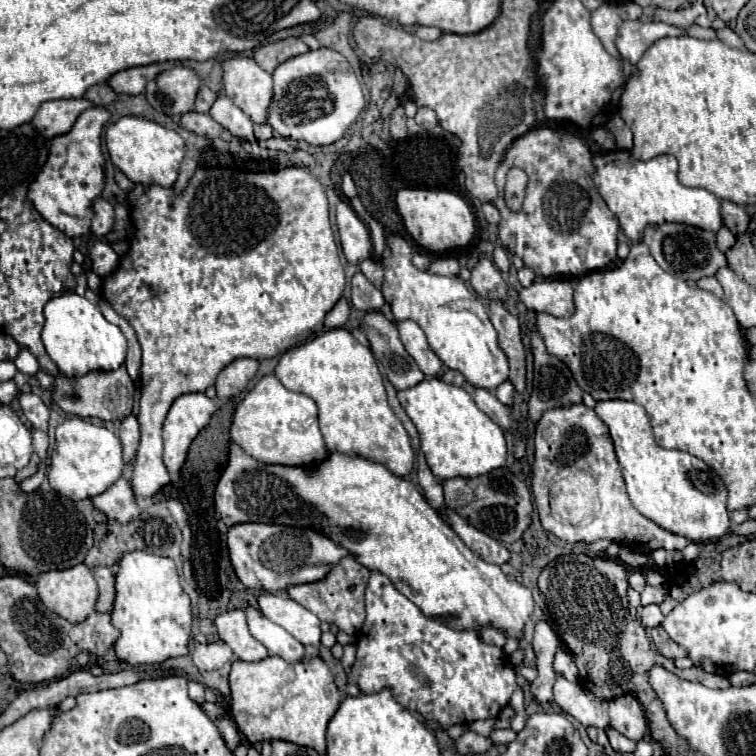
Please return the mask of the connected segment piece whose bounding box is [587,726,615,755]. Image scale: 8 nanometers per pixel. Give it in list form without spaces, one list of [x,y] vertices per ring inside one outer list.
[[[589,726],[589,728],[587,728],[587,734],[589,734],[589,738],[591,738],[593,742],[597,742],[604,748],[606,754],[611,755],[615,753],[609,743],[605,731],[600,730],[599,728],[593,728],[593,726]]]

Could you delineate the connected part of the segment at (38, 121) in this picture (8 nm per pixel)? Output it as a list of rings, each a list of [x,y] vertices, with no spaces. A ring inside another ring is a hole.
[[[71,98],[71,100],[49,100],[43,102],[33,118],[37,130],[45,138],[53,138],[59,134],[69,132],[69,128],[75,124],[77,116],[91,108],[93,102],[87,98]]]

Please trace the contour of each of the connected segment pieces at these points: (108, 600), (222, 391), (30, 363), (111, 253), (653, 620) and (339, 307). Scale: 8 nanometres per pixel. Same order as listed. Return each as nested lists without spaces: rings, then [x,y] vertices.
[[[97,566],[93,572],[95,572],[95,580],[99,584],[99,600],[97,600],[95,610],[111,612],[113,600],[115,600],[115,574],[111,568],[105,568],[105,566]]]
[[[239,358],[239,360],[233,360],[231,364],[227,364],[219,376],[217,376],[217,382],[215,382],[215,390],[217,390],[217,398],[221,400],[227,400],[227,398],[233,398],[233,396],[239,396],[249,380],[257,374],[257,360],[253,358]]]
[[[21,348],[21,356],[15,358],[15,366],[17,366],[19,372],[23,372],[23,374],[31,374],[31,376],[39,370],[39,364],[37,364],[35,356],[33,356],[27,348]]]
[[[93,240],[89,244],[89,256],[93,260],[93,272],[101,278],[109,276],[121,260],[121,256],[103,240]]]
[[[649,604],[649,606],[643,606],[641,608],[641,622],[645,628],[655,628],[663,622],[663,614],[659,610],[657,604]]]
[[[341,298],[341,300],[335,304],[335,308],[327,314],[325,326],[327,326],[327,328],[339,328],[339,326],[343,326],[343,324],[347,322],[347,318],[349,318],[349,312],[351,312],[349,302],[347,302],[345,298]]]

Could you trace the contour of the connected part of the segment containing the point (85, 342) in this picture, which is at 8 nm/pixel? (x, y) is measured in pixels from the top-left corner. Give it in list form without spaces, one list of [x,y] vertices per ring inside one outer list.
[[[67,292],[51,298],[45,308],[45,326],[43,326],[43,344],[49,358],[57,364],[59,372],[67,378],[79,378],[95,370],[115,370],[125,362],[127,342],[117,326],[107,322],[97,304],[91,304],[87,298]]]

